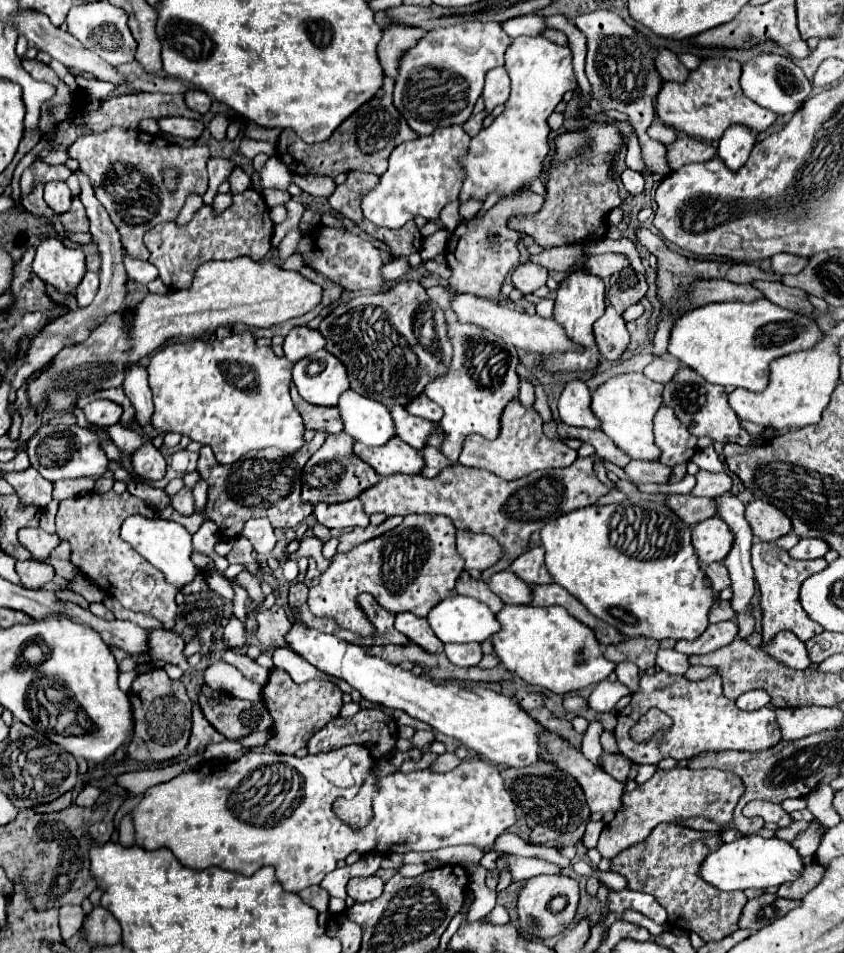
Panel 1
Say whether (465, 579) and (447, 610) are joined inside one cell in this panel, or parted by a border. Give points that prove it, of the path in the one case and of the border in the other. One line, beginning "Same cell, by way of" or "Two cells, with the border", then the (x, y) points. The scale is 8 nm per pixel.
Two cells, with the border (456, 594), (478, 599), (478, 601), (488, 605), (496, 614)

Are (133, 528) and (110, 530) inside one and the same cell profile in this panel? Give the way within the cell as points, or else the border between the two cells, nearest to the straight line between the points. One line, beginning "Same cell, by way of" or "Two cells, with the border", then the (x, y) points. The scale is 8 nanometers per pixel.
Two cells, with the border (158, 515), (153, 516), (153, 518), (147, 518), (143, 515), (129, 516), (121, 528), (122, 539), (129, 543), (133, 550), (138, 551), (151, 564)

